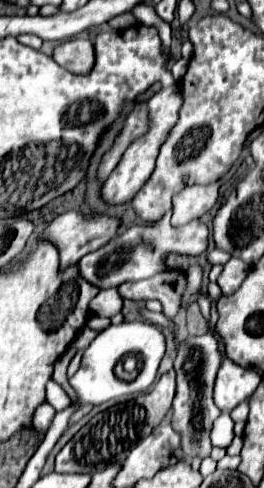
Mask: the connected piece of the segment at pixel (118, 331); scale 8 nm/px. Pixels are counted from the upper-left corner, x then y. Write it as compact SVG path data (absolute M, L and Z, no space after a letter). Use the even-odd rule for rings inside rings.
M124 321L124 323L118 323L118 325L106 327L104 331L100 331L100 335L84 351L82 365L80 365L78 373L74 377L70 377L70 385L78 393L78 405L84 405L84 403L100 405L100 403L106 403L106 401L110 401L114 397L120 397L120 395L148 391L150 385L156 379L156 371L158 371L158 365L160 365L162 357L164 357L164 335L156 325L142 323L142 321L134 321L134 323ZM128 353L140 353L140 357L144 361L138 377L132 383L120 381L114 375L114 365L118 363L120 357L124 357Z

